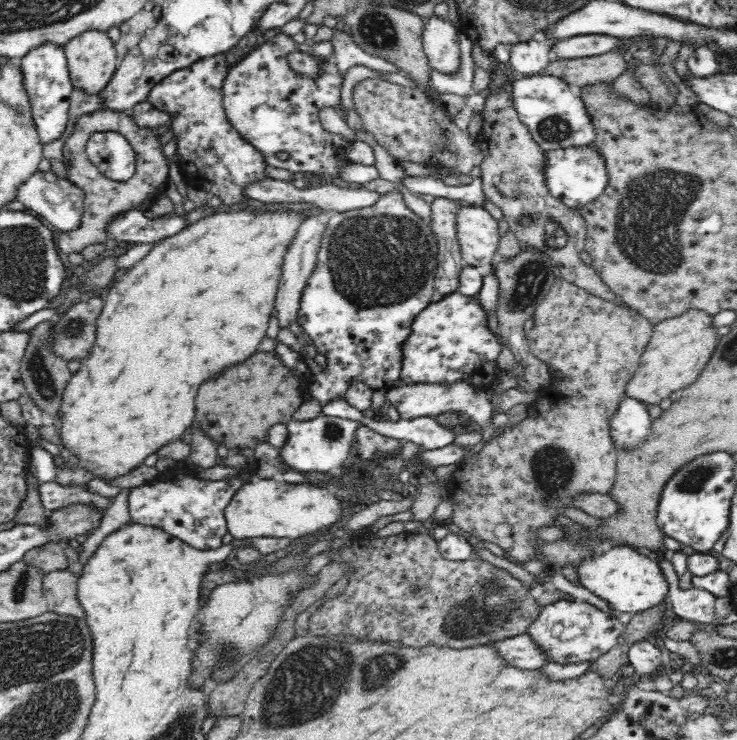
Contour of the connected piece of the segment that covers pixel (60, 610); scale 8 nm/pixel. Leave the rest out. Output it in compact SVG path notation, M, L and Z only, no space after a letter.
M67 569L44 574L43 593L50 612L85 619L85 610L77 597L77 577Z

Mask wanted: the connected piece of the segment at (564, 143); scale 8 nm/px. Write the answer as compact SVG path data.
M557 76L518 77L510 84L514 109L526 124L532 139L546 152L573 147L588 147L596 138L595 126L579 90Z

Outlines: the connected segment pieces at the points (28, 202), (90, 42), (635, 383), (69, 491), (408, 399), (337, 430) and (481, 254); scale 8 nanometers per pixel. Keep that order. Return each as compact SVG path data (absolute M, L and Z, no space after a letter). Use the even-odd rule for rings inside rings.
M39 169L34 172L26 182L23 182L16 191L18 202L22 202L26 209L32 210L34 214L38 214L40 218L44 218L48 224L56 226L60 231L74 231L81 223L84 191L69 181L65 175L56 175L50 169L47 172L41 172Z
M107 31L81 32L65 47L72 86L97 94L110 82L115 73L118 56Z
M690 308L682 316L674 316L653 325L651 339L639 362L640 368L626 383L625 395L646 405L660 405L660 401L669 398L672 392L681 392L698 379L712 358L720 336L716 330L712 316L695 308Z
M46 482L38 484L38 492L46 511L58 510L71 504L82 503L96 505L100 511L106 512L113 502L110 497L91 493L87 490L86 485L60 486L56 482Z
M454 381L453 383L398 383L392 387L385 396L391 404L398 409L400 419L413 419L416 417L432 417L440 414L464 414L482 427L482 441L488 442L493 437L495 427L492 426L492 395L493 387L474 387L468 382Z
M324 413L310 420L298 421L294 418L284 427L286 442L279 450L283 464L299 472L330 472L344 466L350 448L356 441L355 432L360 422L341 417L326 416Z
M461 205L456 230L464 264L477 267L493 264L497 260L501 237L498 221L483 206Z

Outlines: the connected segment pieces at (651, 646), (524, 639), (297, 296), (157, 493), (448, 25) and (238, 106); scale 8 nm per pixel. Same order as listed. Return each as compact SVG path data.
M642 639L629 648L629 662L640 676L649 679L660 672L664 658L662 650L655 643Z
M524 633L512 638L506 638L502 642L496 642L500 654L508 660L508 664L526 668L526 670L539 669L548 662L546 653L542 647L532 639L530 633Z
M318 215L306 217L302 224L299 224L298 232L288 248L288 254L284 256L282 262L282 278L278 284L278 296L276 296L276 310L278 310L278 320L281 327L289 327L290 323L297 318L297 312L300 308L300 301L303 290L306 288L306 282L310 278L310 274L314 272L316 266L316 250L320 250L320 240L324 236L326 225L318 220Z
M182 478L168 482L154 481L134 487L128 492L128 506L131 522L160 527L169 535L200 550L221 547L222 537L228 532L225 508L234 493L251 478L226 478L226 480L202 480Z
M434 15L425 19L422 44L429 64L438 72L456 74L460 70L460 30L448 19Z
M277 33L262 45L258 45L257 48L248 53L247 56L244 56L244 58L228 69L228 74L226 75L225 82L222 85L223 107L225 108L225 113L227 114L227 119L230 121L230 124L240 133L240 136L244 140L248 141L249 144L252 144L260 153L262 153L262 155L264 155L266 164L274 166L274 168L286 168L286 170L290 170L290 172L297 174L307 172L307 174L313 174L313 177L338 178L338 176L340 176L340 168L342 168L348 160L346 157L342 157L342 154L345 154L346 149L351 146L352 141L346 139L340 134L326 131L318 119L318 112L320 112L321 108L328 108L328 106L334 109L339 106L344 108L344 105L342 105L342 98L340 97L340 88L342 82L344 82L344 77L342 77L342 73L338 71L338 65L336 65L333 58L326 58L325 63L322 66L319 66L317 72L318 76L315 79L312 79L312 77L300 77L300 75L290 67L287 59L290 52L296 53L296 50L298 50L298 44L292 39L292 36L283 33Z

